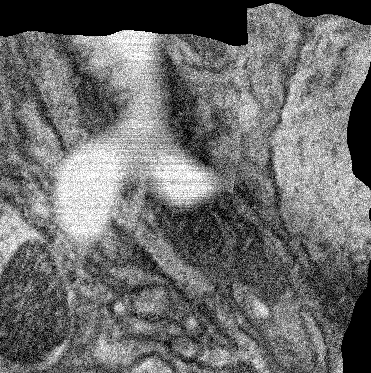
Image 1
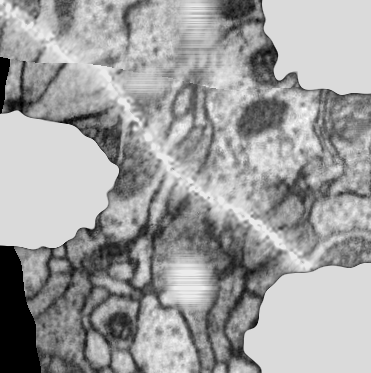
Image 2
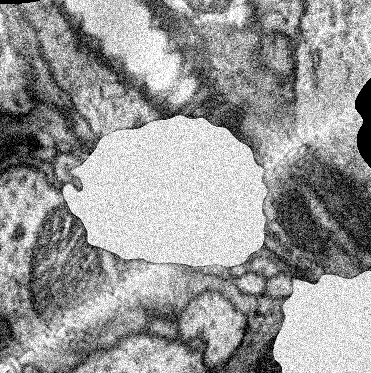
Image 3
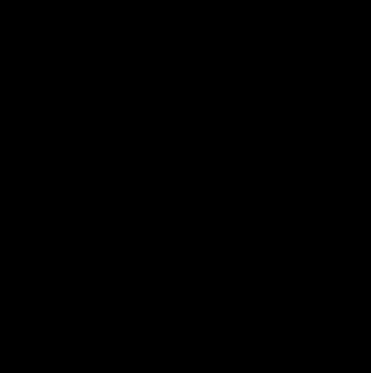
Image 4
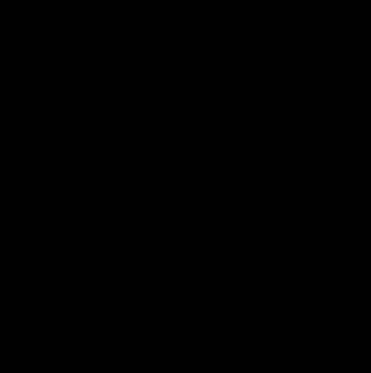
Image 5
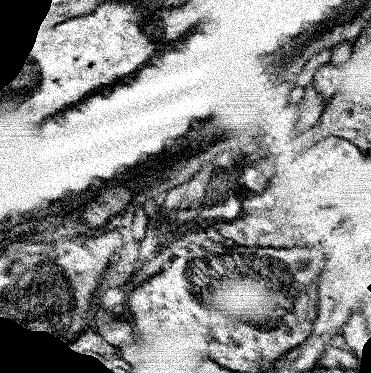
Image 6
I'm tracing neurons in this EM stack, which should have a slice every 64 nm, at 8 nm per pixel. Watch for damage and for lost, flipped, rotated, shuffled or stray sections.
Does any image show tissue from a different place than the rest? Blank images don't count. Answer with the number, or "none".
2

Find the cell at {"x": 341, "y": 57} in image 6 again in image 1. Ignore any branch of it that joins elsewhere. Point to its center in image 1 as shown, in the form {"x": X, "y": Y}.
{"x": 214, "y": 355}

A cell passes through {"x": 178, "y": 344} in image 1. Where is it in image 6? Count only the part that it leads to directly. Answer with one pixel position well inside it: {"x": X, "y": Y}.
{"x": 328, "y": 79}

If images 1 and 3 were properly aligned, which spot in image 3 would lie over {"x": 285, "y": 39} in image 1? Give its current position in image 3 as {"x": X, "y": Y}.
{"x": 288, "y": 12}

